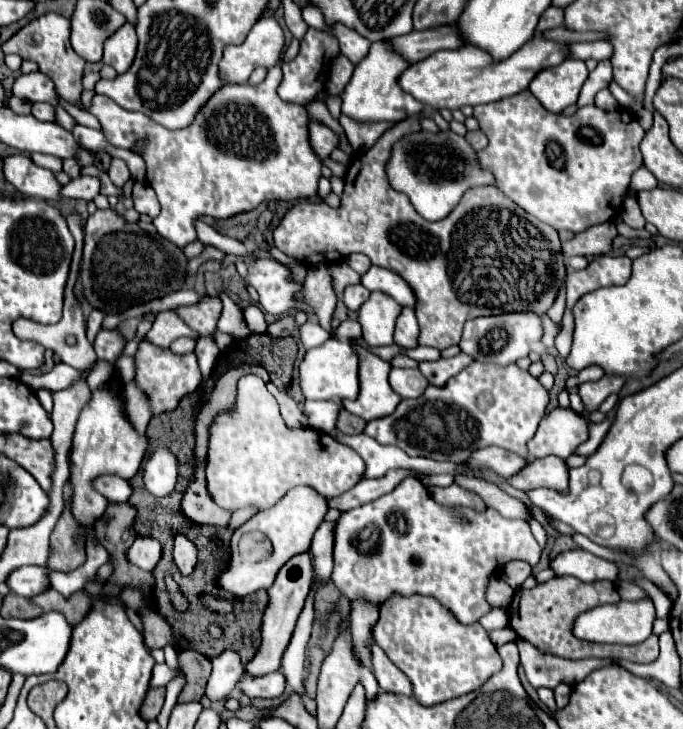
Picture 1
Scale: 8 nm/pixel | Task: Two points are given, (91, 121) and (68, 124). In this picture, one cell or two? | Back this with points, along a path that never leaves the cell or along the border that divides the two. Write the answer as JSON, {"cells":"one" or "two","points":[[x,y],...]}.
{"cells":"two","points":[[57,104],[59,106],[62,106],[77,121],[78,124]]}

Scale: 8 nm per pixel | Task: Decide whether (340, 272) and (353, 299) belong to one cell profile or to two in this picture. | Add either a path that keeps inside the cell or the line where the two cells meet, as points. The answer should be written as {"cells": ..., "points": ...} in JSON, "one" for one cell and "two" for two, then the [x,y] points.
{"cells":"two","points":[[341,298],[344,289],[347,286],[350,286],[351,284],[360,283]]}

